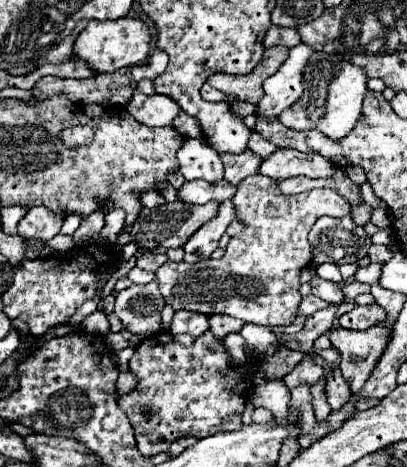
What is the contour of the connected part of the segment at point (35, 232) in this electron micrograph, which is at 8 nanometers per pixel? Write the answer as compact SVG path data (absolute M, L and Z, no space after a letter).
M32 207L28 211L28 215L22 219L22 223L18 225L18 235L22 237L34 237L40 239L42 243L48 243L54 235L60 233L64 219L58 217L54 211L46 209L46 207Z

